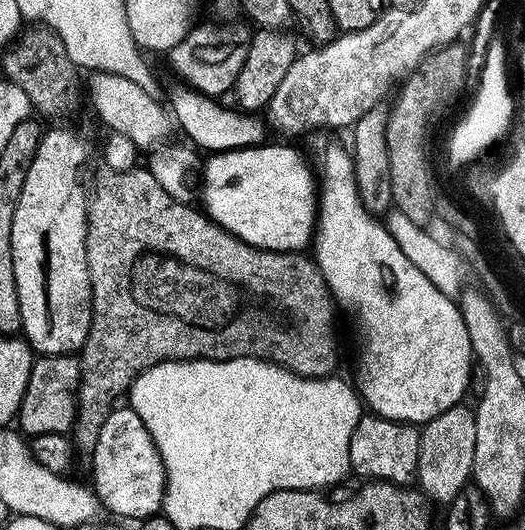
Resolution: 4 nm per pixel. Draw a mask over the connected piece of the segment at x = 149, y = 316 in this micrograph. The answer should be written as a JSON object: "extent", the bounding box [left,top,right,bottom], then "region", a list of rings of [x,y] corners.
{"extent":[74,209,337,455],"region":[[[88,209],[88,230],[86,231],[86,263],[90,271],[92,288],[92,322],[86,335],[86,343],[79,350],[80,390],[76,396],[76,423],[74,426],[74,444],[81,454],[90,455],[102,435],[102,423],[112,410],[117,408],[120,396],[127,394],[140,374],[150,367],[161,365],[163,361],[233,361],[239,357],[253,357],[259,361],[270,361],[274,365],[283,365],[299,377],[331,377],[336,369],[336,313],[337,306],[332,300],[326,279],[311,256],[300,251],[274,253],[259,249],[238,239],[233,233],[227,233],[222,226],[212,222],[204,229],[204,263],[154,263],[154,269],[132,269],[126,259],[126,249],[120,239],[120,209]]]}

